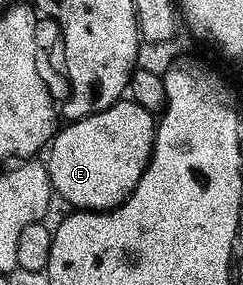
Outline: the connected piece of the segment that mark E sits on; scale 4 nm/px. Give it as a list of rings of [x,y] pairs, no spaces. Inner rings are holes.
[[[123,99],[107,111],[66,124],[53,138],[47,153],[54,194],[77,211],[108,213],[117,209],[139,187],[156,138],[154,114],[132,99]]]

